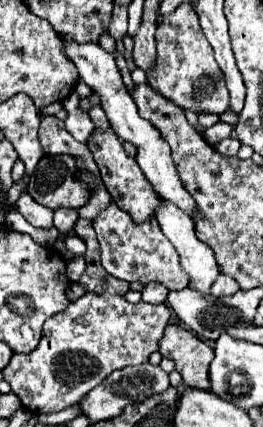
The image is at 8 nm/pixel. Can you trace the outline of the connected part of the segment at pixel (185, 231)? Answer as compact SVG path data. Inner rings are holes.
M161 199L161 207L157 207L157 215L155 219L159 221L159 227L163 231L163 235L173 243L173 247L177 249L179 257L181 257L181 267L183 271L189 273L191 281L189 281L189 287L191 289L197 289L201 293L209 293L213 281L217 279L219 275L219 267L217 267L217 261L215 261L215 255L213 251L201 243L195 235L195 229L193 229L193 221L189 215L185 215L179 207L173 207L173 203L169 203L167 199Z

